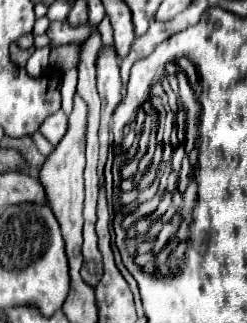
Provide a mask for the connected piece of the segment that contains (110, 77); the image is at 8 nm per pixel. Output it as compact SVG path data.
M105 46L105 48L101 48L99 58L97 58L97 90L101 96L99 176L103 174L103 166L107 160L107 148L109 148L107 132L109 132L109 124L111 124L111 114L113 114L115 106L121 102L121 88L123 88L123 82L121 82L121 74L119 74L119 56L115 54L113 46Z

